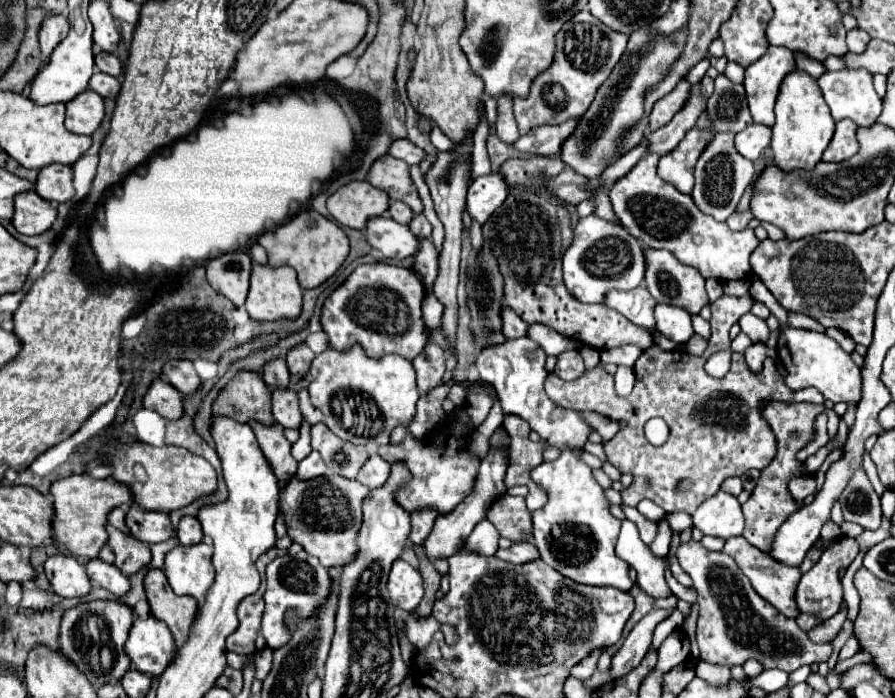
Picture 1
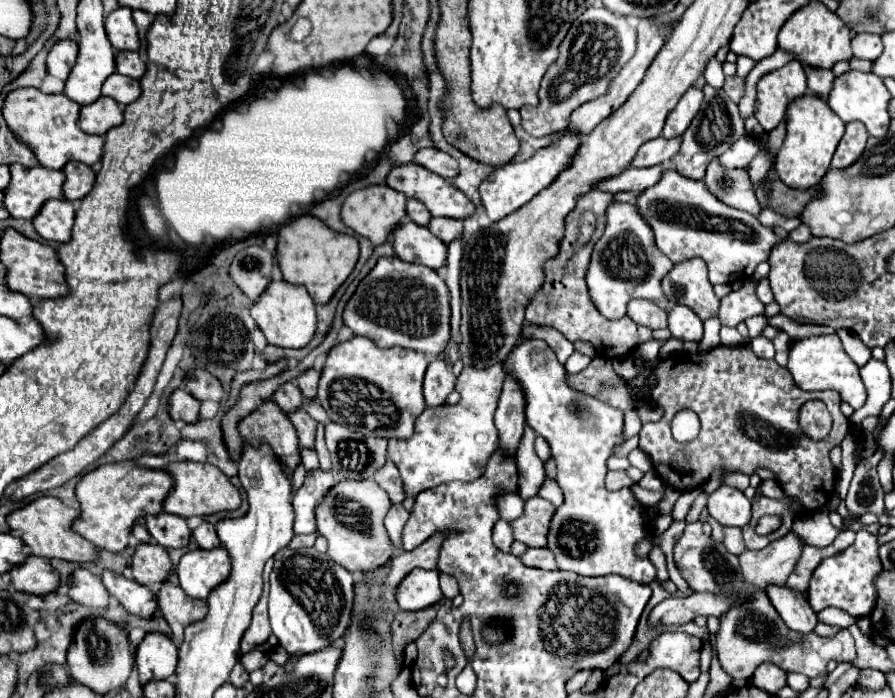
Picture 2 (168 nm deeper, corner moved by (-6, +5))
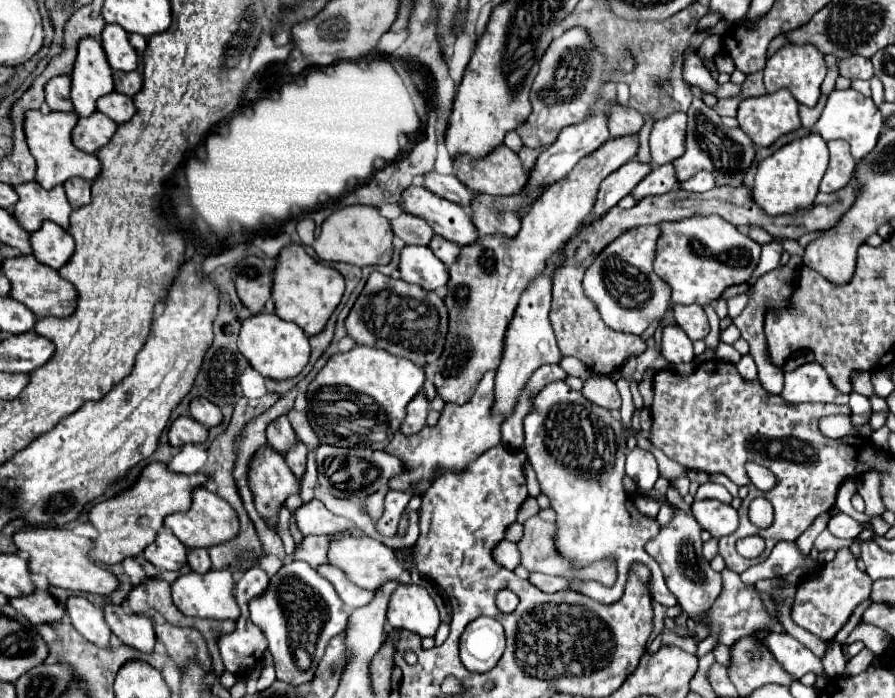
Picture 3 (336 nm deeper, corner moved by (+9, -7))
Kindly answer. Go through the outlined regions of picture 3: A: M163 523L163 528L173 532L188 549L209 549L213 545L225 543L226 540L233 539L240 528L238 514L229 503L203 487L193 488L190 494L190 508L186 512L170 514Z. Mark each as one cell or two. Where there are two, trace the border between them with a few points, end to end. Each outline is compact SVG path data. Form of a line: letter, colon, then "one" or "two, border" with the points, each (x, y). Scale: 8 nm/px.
A: one

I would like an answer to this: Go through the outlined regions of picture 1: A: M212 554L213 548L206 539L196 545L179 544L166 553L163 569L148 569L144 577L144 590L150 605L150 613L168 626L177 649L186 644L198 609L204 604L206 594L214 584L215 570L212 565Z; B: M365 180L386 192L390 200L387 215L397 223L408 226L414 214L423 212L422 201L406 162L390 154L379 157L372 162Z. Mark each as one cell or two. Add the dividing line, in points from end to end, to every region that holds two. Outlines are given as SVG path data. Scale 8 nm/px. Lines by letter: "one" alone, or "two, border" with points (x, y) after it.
A: two, border (163, 569), (169, 587), (177, 594), (189, 594), (197, 603), (197, 609)
B: two, border (390, 201), (392, 199), (401, 200), (415, 213)

